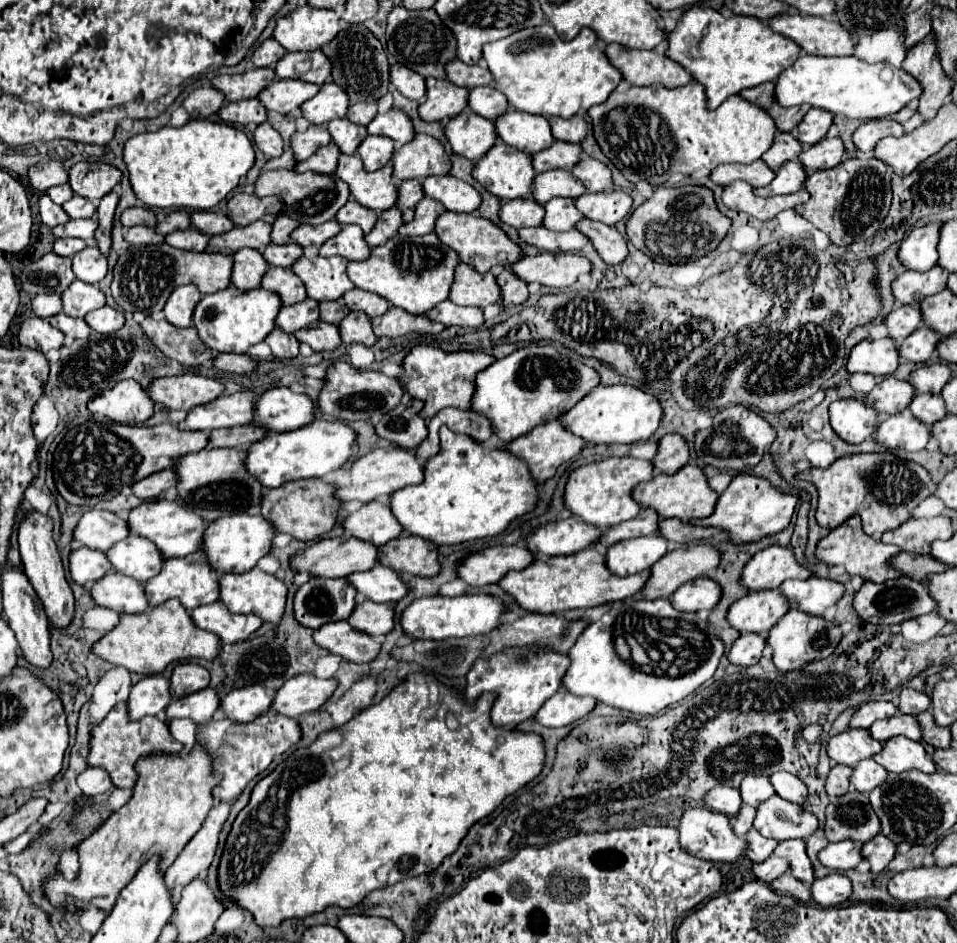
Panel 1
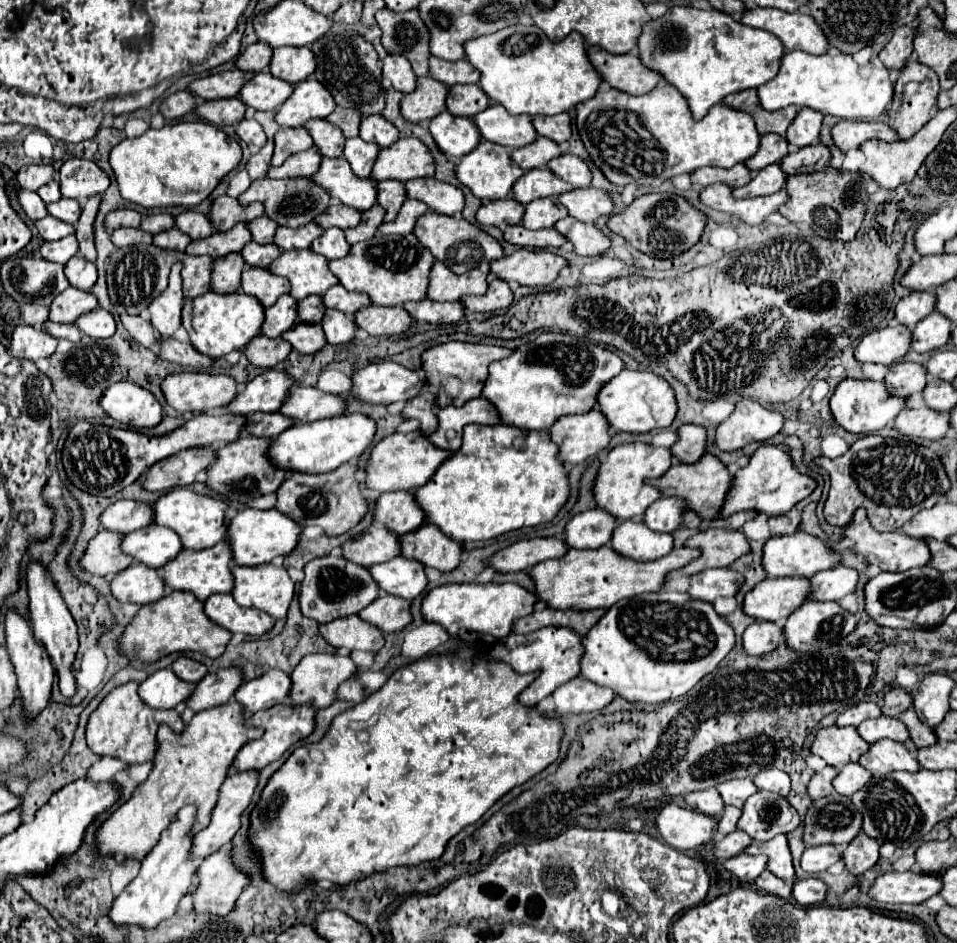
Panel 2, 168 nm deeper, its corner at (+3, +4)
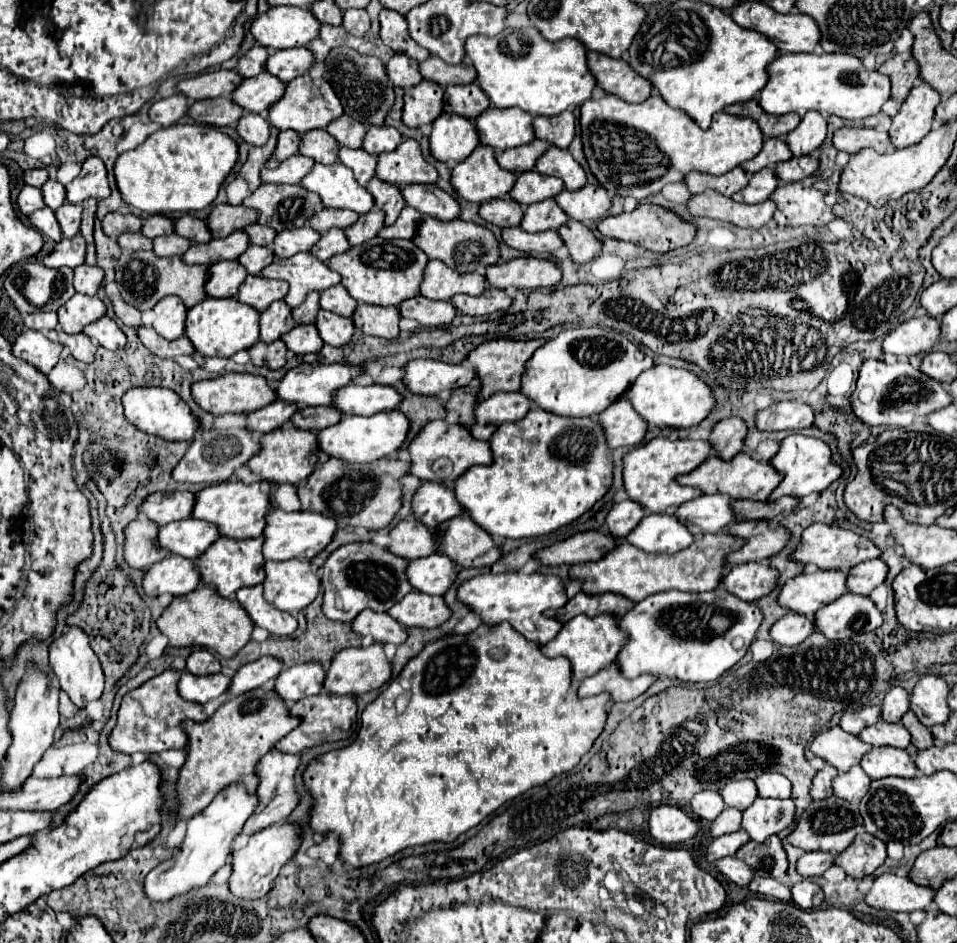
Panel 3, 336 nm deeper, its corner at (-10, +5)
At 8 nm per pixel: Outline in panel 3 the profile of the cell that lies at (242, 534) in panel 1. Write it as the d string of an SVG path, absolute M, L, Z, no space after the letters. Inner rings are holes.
M271 510L267 516L265 526L265 544L263 544L263 556L265 560L311 560L317 556L333 538L337 530L337 522L333 518L327 518L317 512L285 512L285 510Z

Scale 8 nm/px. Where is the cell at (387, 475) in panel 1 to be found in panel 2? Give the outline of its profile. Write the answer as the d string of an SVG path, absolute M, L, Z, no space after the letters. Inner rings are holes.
M422 431L412 433L392 433L382 439L370 455L370 469L366 471L366 487L376 491L400 491L400 489L418 489L430 481L436 469L450 457L450 451L444 451L430 443Z

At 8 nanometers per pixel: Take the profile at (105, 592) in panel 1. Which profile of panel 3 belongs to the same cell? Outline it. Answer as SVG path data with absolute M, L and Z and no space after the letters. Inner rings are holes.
M167 556L153 564L143 576L143 590L147 596L155 598L161 594L181 596L193 592L199 586L199 572L193 560L181 556Z

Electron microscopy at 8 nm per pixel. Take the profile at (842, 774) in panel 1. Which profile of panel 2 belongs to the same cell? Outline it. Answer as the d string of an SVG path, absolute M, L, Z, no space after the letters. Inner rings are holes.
M824 767L820 773L816 773L810 783L808 783L808 795L812 799L822 799L826 795L832 793L832 781L834 781L834 775L838 771L834 767Z

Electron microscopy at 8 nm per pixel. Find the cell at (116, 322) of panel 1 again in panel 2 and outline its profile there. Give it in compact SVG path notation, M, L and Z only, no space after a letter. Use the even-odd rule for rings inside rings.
M100 307L82 315L76 321L76 325L84 335L90 335L92 339L108 339L116 331L116 321L114 321L112 313L108 313L106 309L100 309Z

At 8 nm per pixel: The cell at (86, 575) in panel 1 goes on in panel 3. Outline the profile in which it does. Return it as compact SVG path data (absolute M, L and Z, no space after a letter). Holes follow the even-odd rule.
M147 518L133 520L125 526L125 546L123 558L131 568L149 570L155 562L163 560L167 550L159 550L157 546L157 524Z

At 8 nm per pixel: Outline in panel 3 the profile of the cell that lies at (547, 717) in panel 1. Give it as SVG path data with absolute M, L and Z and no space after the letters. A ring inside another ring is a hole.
M611 664L611 666L605 666L601 672L593 674L591 678L585 678L579 684L577 696L587 698L587 696L607 692L611 696L611 702L631 702L639 694L643 694L653 682L655 682L655 678L647 676L647 674L639 676L635 680L627 680L621 676L617 664Z

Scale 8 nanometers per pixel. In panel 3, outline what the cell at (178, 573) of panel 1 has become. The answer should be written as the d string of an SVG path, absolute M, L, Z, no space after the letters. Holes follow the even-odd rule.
M263 536L259 538L251 538L251 540L231 540L231 538L219 538L215 540L215 544L211 544L197 560L195 566L201 574L201 584L209 584L213 588L217 588L219 596L223 598L231 598L235 596L235 592L239 588L245 586L257 586L263 582L265 572L263 572L263 554L261 554L261 546L263 546Z

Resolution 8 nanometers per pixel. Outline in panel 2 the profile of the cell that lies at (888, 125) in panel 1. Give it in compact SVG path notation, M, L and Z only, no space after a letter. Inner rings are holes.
M838 121L832 131L832 141L834 145L846 153L850 149L858 149L860 143L868 141L868 139L880 139L886 143L896 141L894 131L890 131L886 127L886 123L880 121Z

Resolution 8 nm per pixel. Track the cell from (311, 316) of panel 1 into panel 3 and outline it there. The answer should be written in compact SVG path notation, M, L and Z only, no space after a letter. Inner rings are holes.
M277 300L267 310L263 310L259 324L261 324L261 340L263 342L279 340L283 334L287 334L295 326L291 308L283 300Z

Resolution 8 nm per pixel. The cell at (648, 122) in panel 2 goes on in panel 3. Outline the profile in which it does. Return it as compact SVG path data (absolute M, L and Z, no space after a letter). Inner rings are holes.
M611 94L601 100L583 102L581 134L587 162L601 186L637 200L657 194L665 184L683 180L693 170L717 176L727 174L755 158L765 142L755 122L735 118L727 112L717 112L713 124L701 130L693 118L683 114L683 110L667 106L659 94L653 94L641 104L623 102Z

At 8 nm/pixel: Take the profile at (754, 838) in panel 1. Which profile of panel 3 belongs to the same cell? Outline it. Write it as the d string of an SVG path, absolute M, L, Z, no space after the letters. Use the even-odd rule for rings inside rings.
M737 830L737 832L731 832L731 834L725 834L725 836L719 836L715 838L709 848L707 848L707 862L717 862L725 856L735 856L735 852L747 844L751 838L747 838L745 830Z

